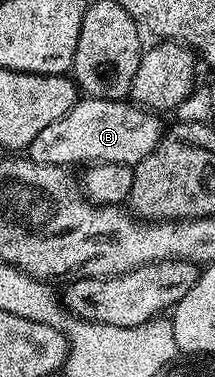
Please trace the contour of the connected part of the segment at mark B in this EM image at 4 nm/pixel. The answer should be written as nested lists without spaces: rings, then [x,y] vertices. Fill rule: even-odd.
[[[81,97],[62,116],[62,120],[54,120],[47,128],[38,132],[29,144],[26,154],[33,162],[73,168],[79,162],[95,164],[97,162],[113,162],[123,166],[135,167],[154,148],[158,148],[160,139],[164,137],[165,123],[160,123],[161,115],[143,106],[137,106],[128,100],[115,98]]]

